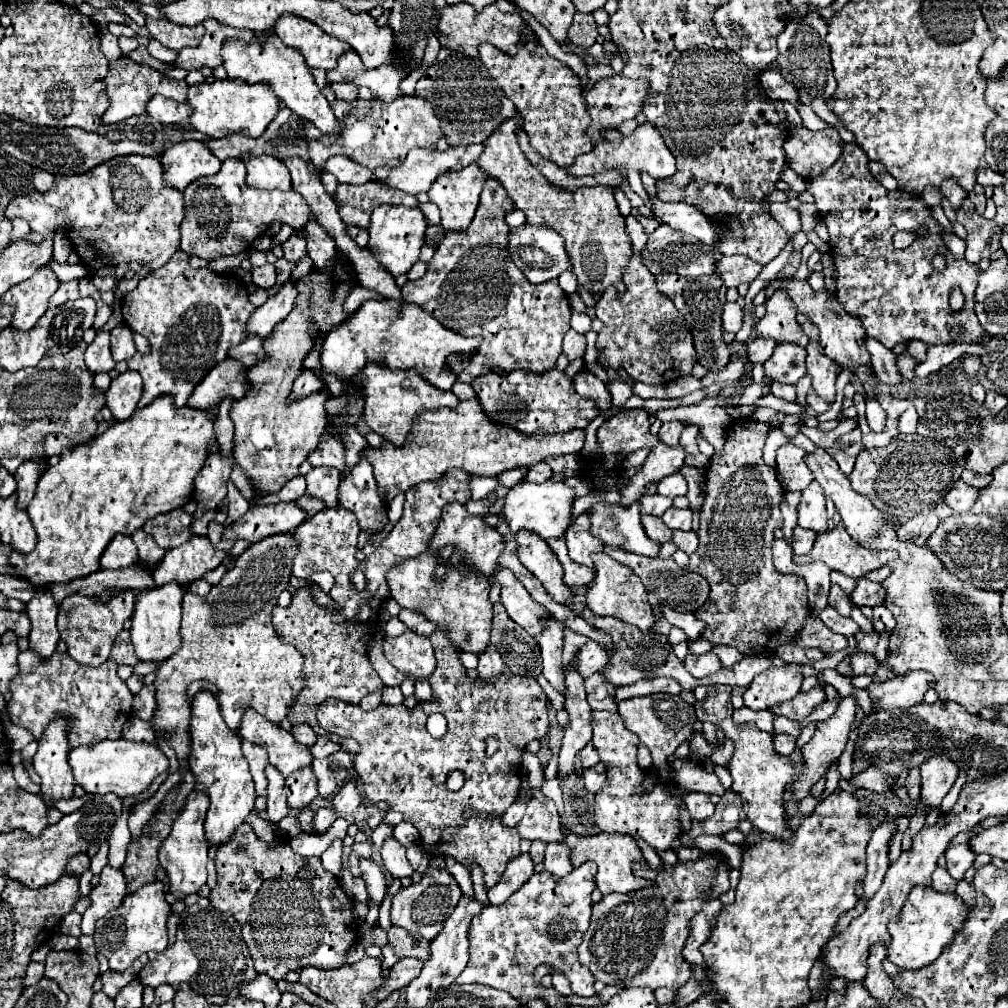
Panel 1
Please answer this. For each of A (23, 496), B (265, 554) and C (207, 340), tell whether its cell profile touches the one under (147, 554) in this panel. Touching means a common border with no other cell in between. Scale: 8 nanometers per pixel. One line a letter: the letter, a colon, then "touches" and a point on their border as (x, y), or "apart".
A: apart
B: apart
C: apart

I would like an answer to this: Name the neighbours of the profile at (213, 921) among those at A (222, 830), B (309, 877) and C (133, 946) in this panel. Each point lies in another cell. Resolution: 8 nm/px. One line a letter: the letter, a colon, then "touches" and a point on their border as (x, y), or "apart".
A: apart
B: touches (241, 934)
C: touches (158, 952)

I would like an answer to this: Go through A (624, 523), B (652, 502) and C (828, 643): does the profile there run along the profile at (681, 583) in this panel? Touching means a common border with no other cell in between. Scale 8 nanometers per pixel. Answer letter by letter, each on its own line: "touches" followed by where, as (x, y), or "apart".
A: touches (630, 552)
B: apart
C: apart

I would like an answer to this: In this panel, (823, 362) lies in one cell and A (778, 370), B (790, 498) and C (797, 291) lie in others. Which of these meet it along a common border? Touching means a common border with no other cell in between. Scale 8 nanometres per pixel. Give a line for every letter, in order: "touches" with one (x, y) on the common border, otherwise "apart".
A: touches (804, 361)
B: apart
C: touches (819, 340)

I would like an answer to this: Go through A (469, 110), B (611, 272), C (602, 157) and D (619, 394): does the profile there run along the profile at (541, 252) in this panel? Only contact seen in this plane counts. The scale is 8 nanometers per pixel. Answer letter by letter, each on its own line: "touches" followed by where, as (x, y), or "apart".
A: apart
B: touches (558, 235)
C: apart
D: apart

